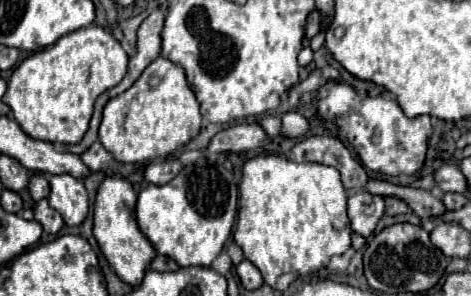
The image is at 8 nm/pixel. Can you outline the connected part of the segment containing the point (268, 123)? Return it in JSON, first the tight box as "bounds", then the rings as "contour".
{"bounds":[257,116,281,136],"contour":[[[263,116],[257,120],[257,124],[269,134],[269,136],[279,136],[281,130],[281,120],[277,116]]]}

